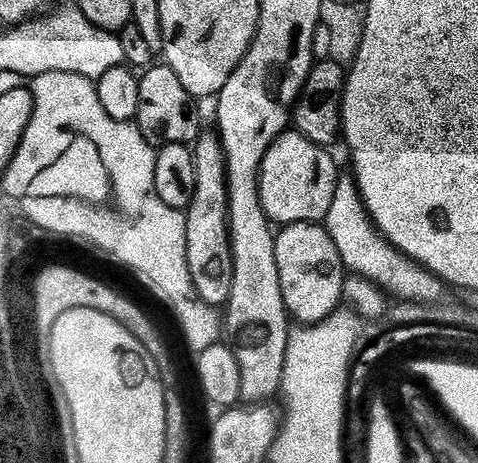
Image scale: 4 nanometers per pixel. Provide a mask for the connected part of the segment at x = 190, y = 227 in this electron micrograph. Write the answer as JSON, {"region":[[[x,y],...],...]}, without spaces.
{"region":[[[201,133],[192,146],[194,188],[186,208],[185,256],[197,297],[206,305],[220,308],[227,303],[232,283],[232,245],[228,242],[228,188],[224,152],[217,135]]]}

